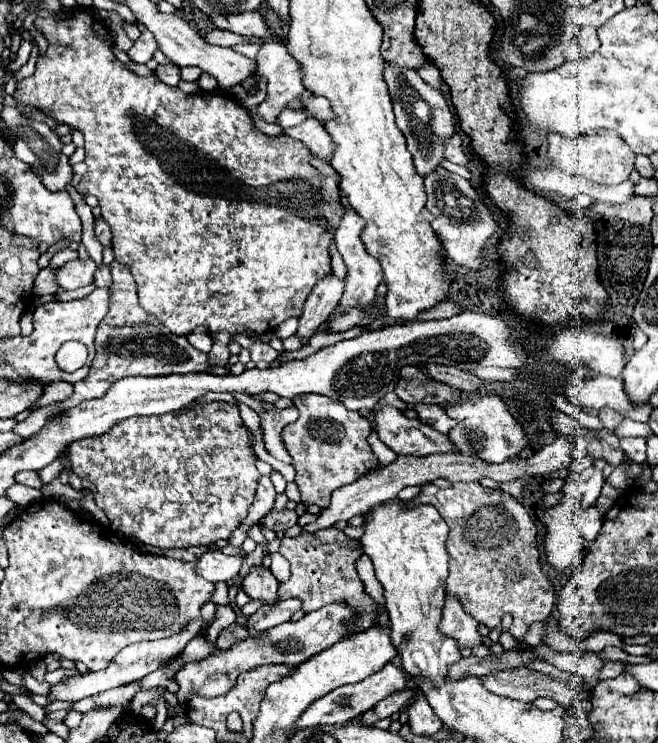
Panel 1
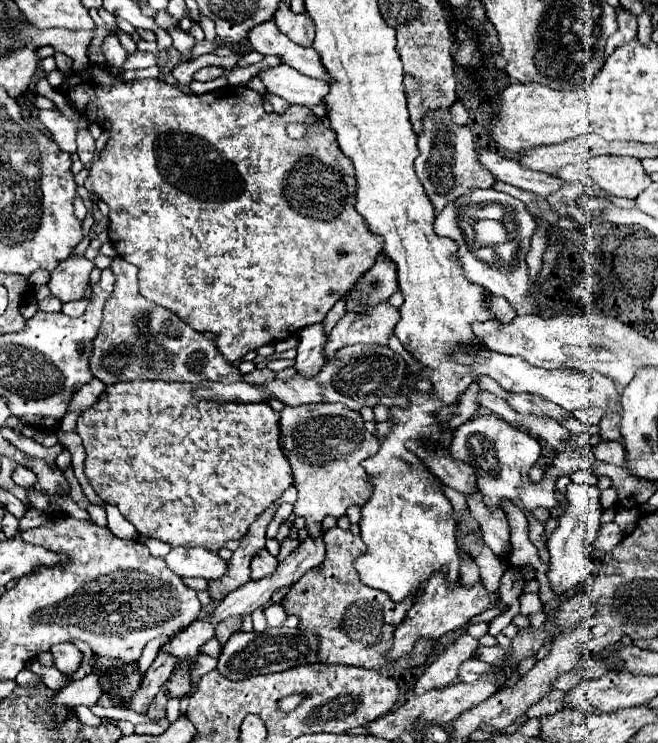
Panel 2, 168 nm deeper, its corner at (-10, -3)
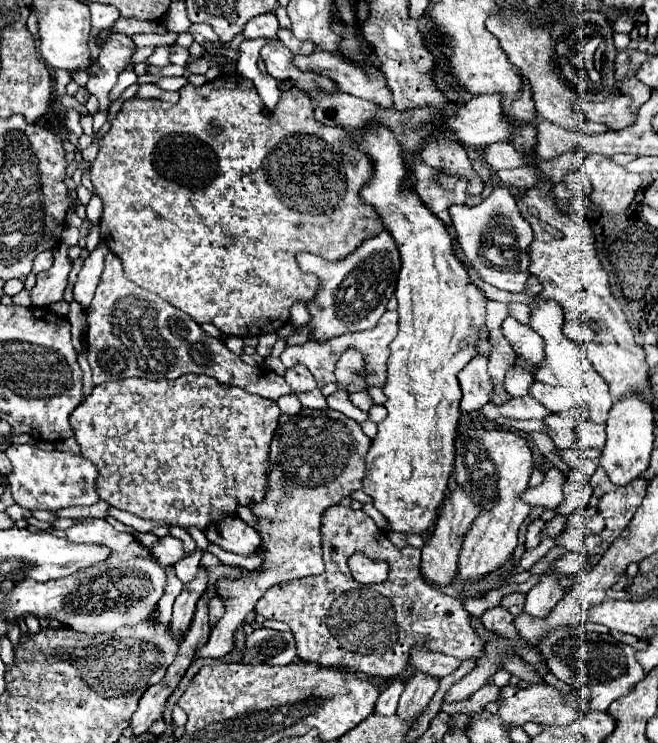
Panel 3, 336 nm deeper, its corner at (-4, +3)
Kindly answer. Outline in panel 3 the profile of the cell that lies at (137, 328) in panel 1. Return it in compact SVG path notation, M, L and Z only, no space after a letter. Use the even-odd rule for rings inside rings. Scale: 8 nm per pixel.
M107 253L105 257L105 271L85 315L89 323L87 361L93 369L95 385L125 377L177 379L185 373L199 373L265 399L279 399L291 393L291 387L281 375L269 371L267 367L245 365L241 357L233 355L225 347L225 343L215 337L207 337L207 333L187 313L169 305L155 293L131 283L123 275L121 259L115 253Z

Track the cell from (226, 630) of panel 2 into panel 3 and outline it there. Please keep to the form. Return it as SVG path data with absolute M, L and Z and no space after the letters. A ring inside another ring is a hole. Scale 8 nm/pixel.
M215 597L213 601L209 601L209 623L211 623L211 627L217 625L217 621L223 617L223 613L225 613L225 605L221 599Z

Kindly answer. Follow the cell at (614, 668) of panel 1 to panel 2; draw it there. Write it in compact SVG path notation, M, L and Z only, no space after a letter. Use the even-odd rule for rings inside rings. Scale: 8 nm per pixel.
M553 689L538 703L534 704L526 712L528 719L550 715L564 708L563 697L565 692Z

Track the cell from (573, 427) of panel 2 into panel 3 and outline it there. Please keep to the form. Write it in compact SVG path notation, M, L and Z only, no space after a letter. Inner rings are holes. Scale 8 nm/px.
M535 381L527 395L533 397L535 401L539 401L551 413L561 413L561 411L575 407L575 401L571 399L571 395L565 387L553 387L553 385L545 385L545 383Z

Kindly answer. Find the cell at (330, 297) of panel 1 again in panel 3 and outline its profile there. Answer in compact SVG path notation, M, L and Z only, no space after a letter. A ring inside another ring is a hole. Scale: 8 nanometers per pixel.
M293 365L285 371L285 381L297 389L297 391L311 391L315 389L315 381L313 381L313 375L309 373L309 369L305 369L305 365Z

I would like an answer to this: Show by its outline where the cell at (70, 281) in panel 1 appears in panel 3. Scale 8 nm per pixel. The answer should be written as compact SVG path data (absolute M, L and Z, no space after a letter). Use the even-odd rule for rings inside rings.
M59 243L53 249L53 267L37 275L37 285L31 289L33 305L35 307L47 307L55 301L63 299L63 293L67 289L67 277L71 271L71 259L67 257L69 247L65 243Z

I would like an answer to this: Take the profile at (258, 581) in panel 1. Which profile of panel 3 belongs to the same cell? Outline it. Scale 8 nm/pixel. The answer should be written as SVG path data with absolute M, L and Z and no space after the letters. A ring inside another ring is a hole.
M239 517L237 521L225 521L221 529L209 529L207 539L225 551L245 555L245 557L255 555L257 549L261 547L259 533L247 523L243 523Z

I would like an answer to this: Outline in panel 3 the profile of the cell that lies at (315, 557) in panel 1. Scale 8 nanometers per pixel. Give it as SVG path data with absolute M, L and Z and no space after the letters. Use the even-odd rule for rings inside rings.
M335 505L327 509L327 513L323 515L321 543L325 573L273 585L255 605L257 613L263 615L265 619L283 621L291 627L297 641L297 653L303 661L313 661L329 667L347 667L347 669L357 669L365 675L393 679L409 667L409 657L413 649L429 649L433 653L445 653L457 657L459 661L481 657L483 645L475 629L469 625L469 613L463 609L463 603L459 599L443 595L441 591L429 587L421 579L419 549L395 547L367 513L353 511L343 505ZM353 551L366 553L371 559L389 561L389 579L381 585L361 585L353 581L347 567L347 557Z

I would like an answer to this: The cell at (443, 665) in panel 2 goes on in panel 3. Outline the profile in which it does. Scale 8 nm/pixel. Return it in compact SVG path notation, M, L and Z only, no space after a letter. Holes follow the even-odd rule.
M415 671L407 681L405 681L405 691L399 699L399 707L397 707L397 715L405 721L411 721L413 717L417 717L417 713L421 713L429 701L433 699L435 691L439 689L439 677L423 673L423 671Z

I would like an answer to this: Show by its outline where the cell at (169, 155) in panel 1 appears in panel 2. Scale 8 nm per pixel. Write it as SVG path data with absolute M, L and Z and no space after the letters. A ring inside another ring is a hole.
M91 65L89 69L81 73L73 73L73 77L67 77L65 83L61 85L61 93L65 93L65 97L73 103L73 107L87 119L111 121L111 139L103 149L99 161L91 165L85 187L97 193L99 199L109 205L111 209L109 239L115 251L119 253L119 257L123 257L127 263L137 265L141 295L157 305L167 307L169 311L179 315L185 323L195 327L195 331L215 333L217 347L221 347L221 353L225 353L229 361L237 361L245 353L255 351L267 343L277 343L281 339L287 339L289 335L297 333L303 327L321 323L329 313L329 309L353 287L353 283L383 253L383 239L379 239L379 235L371 235L371 231L363 223L363 217L355 211L355 175L353 175L351 159L347 159L347 155L343 155L343 151L337 145L335 131L331 131L331 127L321 121L315 123L315 127L311 127L311 131L307 131L303 139L287 137L285 133L287 123L293 121L307 123L307 119L317 119L309 107L289 105L287 113L283 115L275 115L275 113L267 115L263 109L263 97L247 85L235 89L233 85L227 85L211 93L187 95L171 87L169 83L157 79L123 83L119 77L113 77L101 65Z

